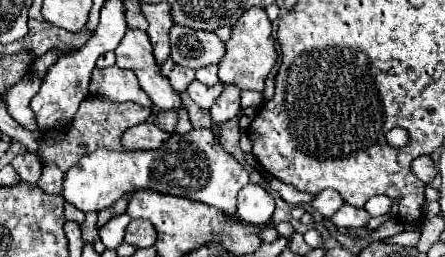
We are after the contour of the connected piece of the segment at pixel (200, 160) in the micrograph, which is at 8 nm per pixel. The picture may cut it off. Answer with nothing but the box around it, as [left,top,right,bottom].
[63,127,249,215]

